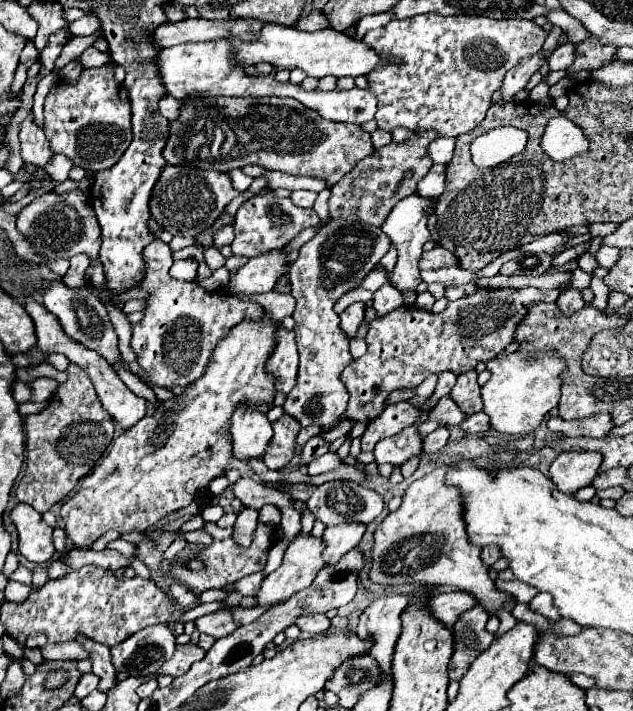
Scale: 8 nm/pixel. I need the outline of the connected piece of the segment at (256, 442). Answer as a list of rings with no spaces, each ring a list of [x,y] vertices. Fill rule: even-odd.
[[[239,403],[231,417],[231,435],[235,457],[247,461],[251,457],[263,457],[267,441],[273,437],[273,429],[263,411]]]

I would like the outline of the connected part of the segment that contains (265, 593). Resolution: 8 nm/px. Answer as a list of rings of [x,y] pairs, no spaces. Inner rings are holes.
[[[295,535],[295,539],[291,541],[291,545],[285,551],[285,557],[283,557],[281,567],[263,579],[259,591],[255,593],[257,607],[281,605],[281,603],[289,601],[295,593],[307,589],[311,585],[311,581],[315,579],[315,575],[323,569],[321,551],[323,551],[323,541],[321,539],[315,539],[311,535],[305,535],[305,537],[303,535]]]

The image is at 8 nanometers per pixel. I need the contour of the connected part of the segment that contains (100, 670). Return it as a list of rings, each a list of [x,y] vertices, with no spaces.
[[[81,633],[75,637],[75,641],[79,641],[79,643],[83,645],[83,649],[89,653],[89,661],[91,661],[93,673],[95,673],[97,677],[101,677],[101,681],[99,681],[99,691],[109,691],[111,685],[117,683],[117,679],[115,679],[117,671],[115,671],[115,667],[113,667],[113,663],[111,663],[109,649],[107,649],[105,645],[95,643],[93,639],[89,639],[89,637],[81,635]]]

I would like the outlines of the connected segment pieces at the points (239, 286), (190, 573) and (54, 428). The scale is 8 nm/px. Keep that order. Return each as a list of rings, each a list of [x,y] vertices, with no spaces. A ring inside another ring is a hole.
[[[285,251],[263,253],[255,259],[249,259],[231,279],[229,291],[243,293],[243,295],[259,295],[267,293],[275,287],[277,279],[287,273]]]
[[[257,523],[257,529],[253,533],[253,541],[251,541],[249,547],[237,545],[233,537],[227,537],[225,541],[213,541],[209,545],[189,543],[183,551],[179,551],[177,561],[171,563],[167,575],[173,581],[183,583],[193,593],[201,593],[205,589],[223,589],[225,585],[233,585],[235,581],[239,581],[239,579],[243,579],[251,573],[263,571],[265,561],[267,561],[267,551],[269,551],[271,543],[275,543],[275,541],[277,541],[277,529],[271,527],[271,525],[265,525],[265,523]],[[193,559],[201,561],[203,569],[199,569],[199,571],[189,569],[189,561],[193,561]]]
[[[69,365],[67,381],[59,383],[55,395],[47,401],[47,407],[25,417],[27,471],[15,489],[15,497],[21,503],[29,503],[39,513],[49,511],[55,503],[63,501],[75,489],[77,481],[97,465],[113,441],[113,429],[115,423],[103,409],[89,377],[83,375],[79,367]]]

